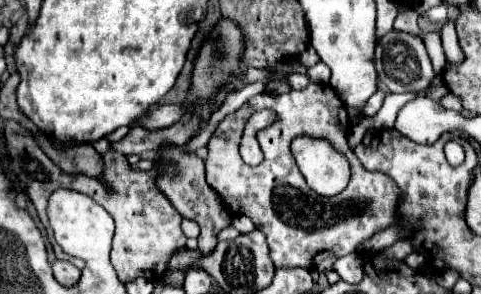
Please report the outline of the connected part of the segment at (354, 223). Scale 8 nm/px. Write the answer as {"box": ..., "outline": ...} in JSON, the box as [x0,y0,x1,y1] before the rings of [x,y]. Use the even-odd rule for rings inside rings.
{"box":[205,83,399,269],"outline":[[[313,83],[303,91],[291,91],[287,95],[255,95],[235,113],[227,115],[211,135],[207,145],[209,155],[205,159],[207,183],[223,197],[233,215],[243,213],[251,217],[255,227],[265,233],[275,267],[301,265],[311,269],[325,257],[349,255],[361,241],[393,223],[393,217],[397,215],[395,205],[399,199],[399,189],[391,177],[363,169],[347,145],[347,131],[349,115],[337,93],[325,83]],[[261,109],[273,109],[279,119],[260,131],[258,140],[264,161],[257,167],[251,167],[243,163],[239,155],[239,141],[247,119]],[[303,135],[323,137],[331,141],[337,153],[347,157],[351,165],[351,181],[345,189],[345,195],[355,197],[355,201],[299,201],[321,199],[305,185],[289,149],[293,137]]]}

